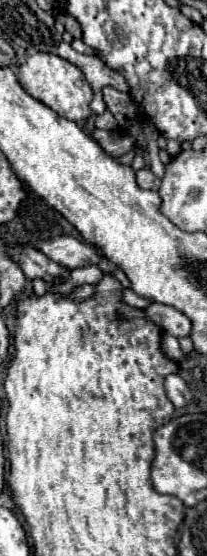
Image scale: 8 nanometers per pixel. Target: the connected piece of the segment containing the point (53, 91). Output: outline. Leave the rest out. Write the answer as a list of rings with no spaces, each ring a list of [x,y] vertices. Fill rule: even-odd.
[[[34,53],[32,57],[28,57],[20,69],[18,69],[18,81],[22,85],[22,89],[32,95],[34,99],[42,101],[44,105],[48,105],[50,109],[54,109],[58,115],[70,119],[70,121],[84,121],[86,117],[90,117],[90,101],[92,101],[92,87],[88,85],[88,81],[84,79],[82,71],[68,63],[66,59],[58,57],[58,55],[50,55],[50,53]]]

